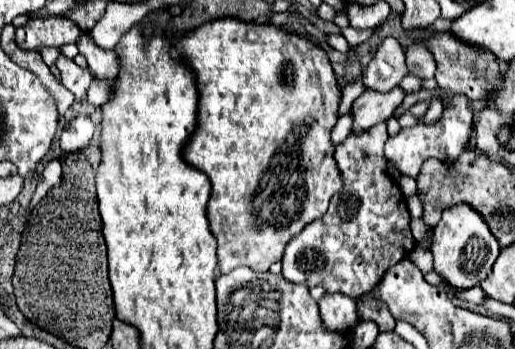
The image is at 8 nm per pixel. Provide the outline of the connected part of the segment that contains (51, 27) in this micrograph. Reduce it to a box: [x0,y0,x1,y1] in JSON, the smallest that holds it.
[17,16,83,50]

